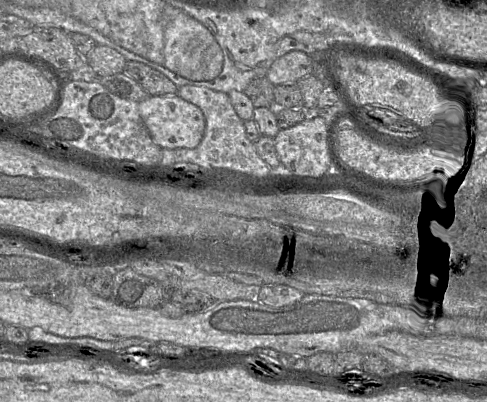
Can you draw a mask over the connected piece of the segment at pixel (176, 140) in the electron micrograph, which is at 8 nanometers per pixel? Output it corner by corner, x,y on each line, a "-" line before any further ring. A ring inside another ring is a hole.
149,95
138,104
139,114
148,129
153,141
164,149
181,149
197,147
205,133
205,117
194,104
180,98
178,95

